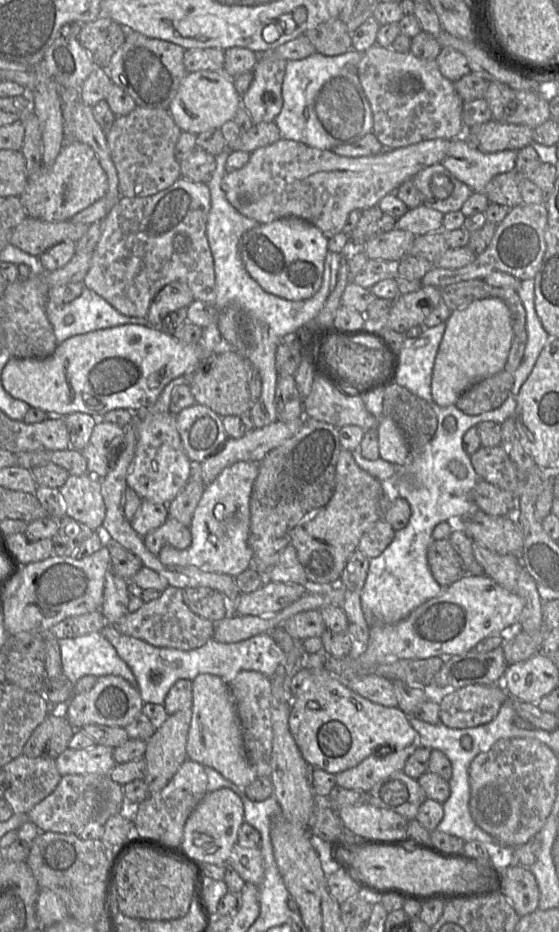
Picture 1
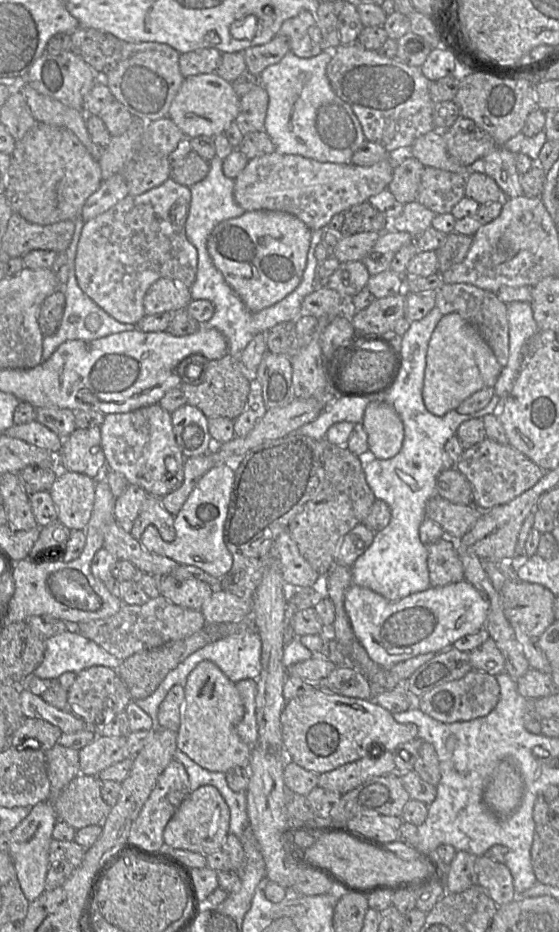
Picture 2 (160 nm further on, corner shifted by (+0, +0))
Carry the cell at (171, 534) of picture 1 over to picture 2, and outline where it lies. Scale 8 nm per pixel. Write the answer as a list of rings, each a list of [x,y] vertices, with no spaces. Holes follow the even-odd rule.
[[[151,495],[148,496],[129,532],[135,539],[140,541],[144,530],[149,525],[153,525],[158,529],[164,541],[174,541],[176,537],[174,516],[163,507],[161,498]]]

